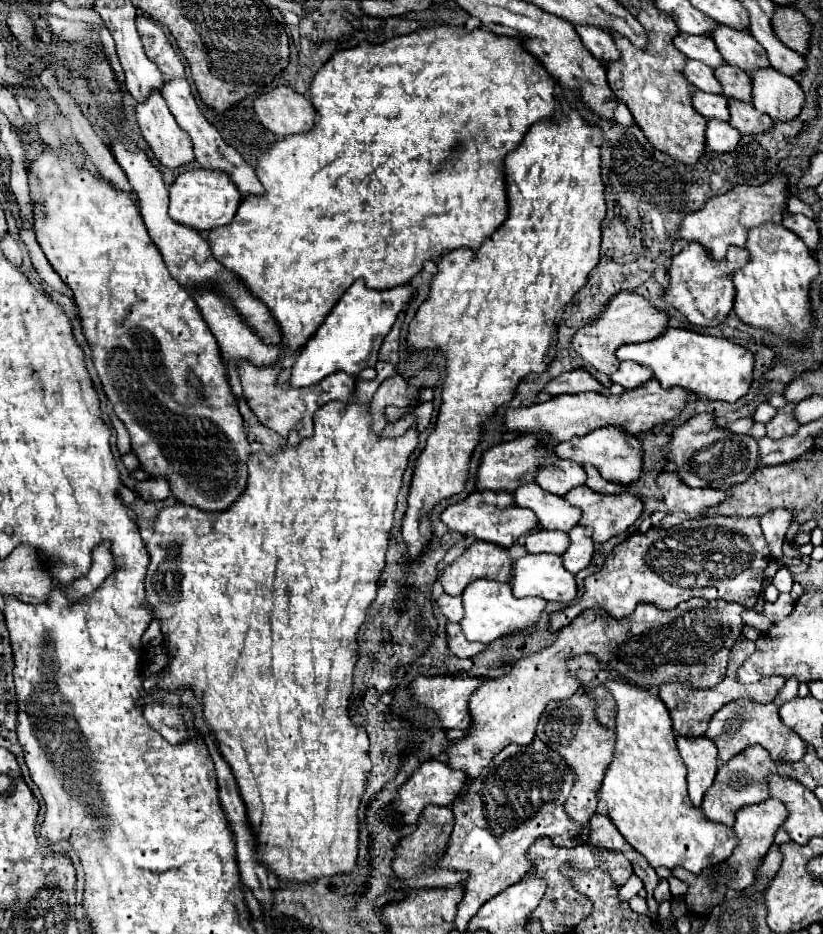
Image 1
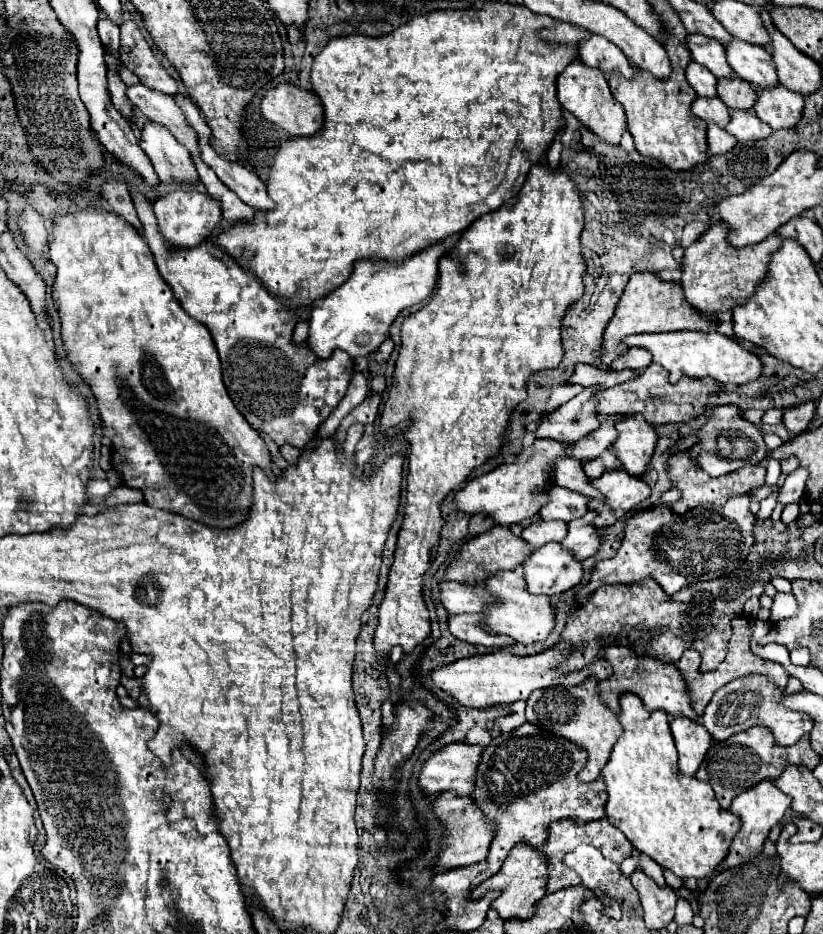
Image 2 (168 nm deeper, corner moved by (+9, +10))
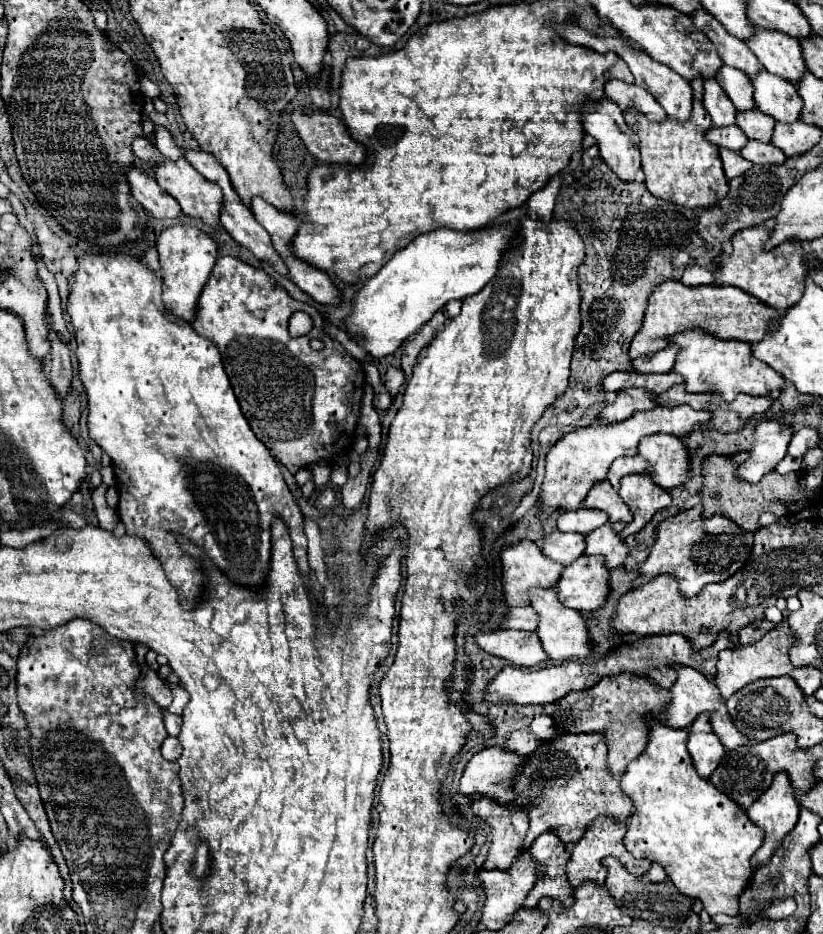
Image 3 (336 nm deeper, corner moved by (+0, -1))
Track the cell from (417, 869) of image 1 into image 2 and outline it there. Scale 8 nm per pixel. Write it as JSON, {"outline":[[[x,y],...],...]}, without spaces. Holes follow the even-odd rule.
{"outline":[[[442,793],[434,801],[434,813],[442,819],[448,829],[446,839],[442,841],[442,853],[436,859],[438,867],[464,867],[480,863],[488,857],[490,841],[494,839],[494,821],[486,821],[482,809],[472,801],[472,797],[460,797],[456,793]]]}

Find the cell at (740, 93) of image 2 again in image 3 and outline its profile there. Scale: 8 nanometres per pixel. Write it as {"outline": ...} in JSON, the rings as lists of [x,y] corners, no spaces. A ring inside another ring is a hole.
{"outline":[[[751,108],[747,112],[737,112],[737,126],[745,132],[747,138],[753,138],[759,142],[769,142],[775,120],[771,120],[771,116],[763,114],[763,112],[759,112],[759,108]]]}

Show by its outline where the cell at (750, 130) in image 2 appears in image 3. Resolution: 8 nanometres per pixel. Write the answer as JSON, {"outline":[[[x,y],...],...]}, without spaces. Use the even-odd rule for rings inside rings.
{"outline":[[[749,140],[743,146],[741,156],[755,162],[755,164],[781,164],[781,162],[785,162],[785,156],[783,156],[783,152],[779,152],[779,148],[775,148],[771,142],[759,144],[757,140]]]}

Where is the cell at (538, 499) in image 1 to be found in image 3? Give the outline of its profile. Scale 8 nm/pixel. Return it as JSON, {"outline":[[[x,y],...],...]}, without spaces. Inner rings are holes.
{"outline":[[[579,508],[573,512],[561,512],[557,518],[557,528],[561,532],[579,532],[589,534],[601,524],[605,524],[609,518],[603,510],[591,510],[591,508]]]}

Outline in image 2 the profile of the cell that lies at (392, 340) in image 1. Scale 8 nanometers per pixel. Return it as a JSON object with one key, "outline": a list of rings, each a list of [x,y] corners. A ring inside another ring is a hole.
{"outline":[[[388,337],[388,339],[378,347],[378,351],[376,351],[376,361],[378,361],[378,363],[386,363],[388,357],[390,357],[390,353],[392,353],[392,349],[394,349],[394,341]]]}

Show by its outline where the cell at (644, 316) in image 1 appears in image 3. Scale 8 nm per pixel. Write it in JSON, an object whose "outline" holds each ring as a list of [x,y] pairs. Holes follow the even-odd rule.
{"outline":[[[665,280],[663,284],[655,286],[655,290],[649,296],[647,312],[643,318],[643,324],[639,332],[635,334],[629,356],[631,360],[639,356],[651,356],[667,346],[665,338],[685,332],[685,330],[703,330],[705,334],[711,334],[715,338],[723,340],[743,340],[743,342],[759,342],[767,332],[767,322],[771,318],[777,318],[783,314],[781,310],[773,310],[765,306],[763,302],[755,300],[753,296],[745,294],[739,288],[733,286],[683,286],[675,280]]]}

